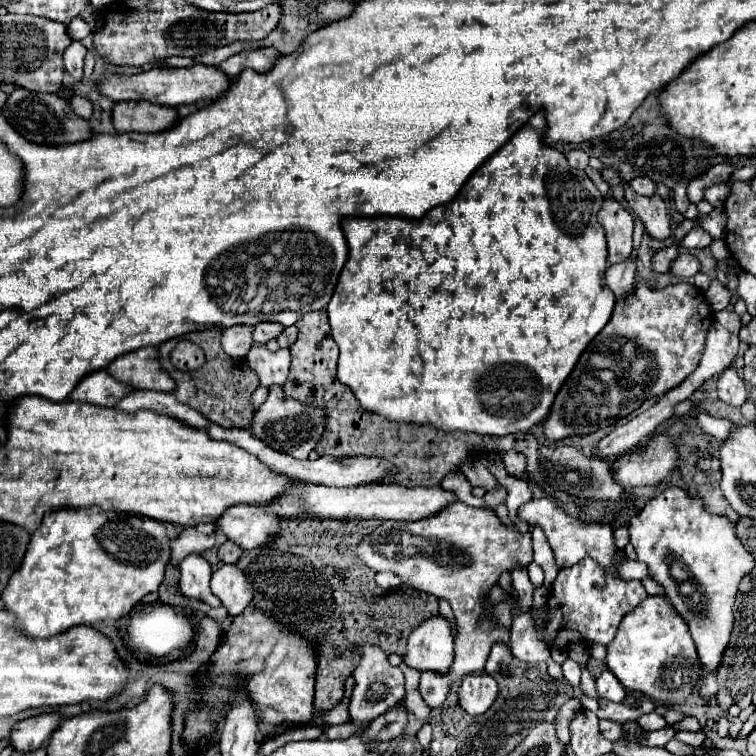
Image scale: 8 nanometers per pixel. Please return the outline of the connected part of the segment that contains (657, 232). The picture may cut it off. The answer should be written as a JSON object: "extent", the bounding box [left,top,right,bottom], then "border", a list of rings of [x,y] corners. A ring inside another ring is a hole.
{"extent":[631,197,671,241],"border":[[[635,197],[635,201],[631,201],[631,209],[635,209],[635,213],[643,221],[647,233],[653,239],[665,241],[667,237],[671,237],[669,213],[667,213],[667,205],[661,197],[659,197],[659,201],[643,201],[643,197]]]}

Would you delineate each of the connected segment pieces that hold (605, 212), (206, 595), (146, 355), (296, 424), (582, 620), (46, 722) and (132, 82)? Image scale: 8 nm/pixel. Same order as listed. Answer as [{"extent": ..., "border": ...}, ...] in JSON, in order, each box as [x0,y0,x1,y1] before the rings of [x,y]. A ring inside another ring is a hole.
[{"extent":[597,195,633,263],"border":[[[605,195],[597,219],[607,235],[609,263],[625,261],[633,249],[633,215],[629,209],[615,201],[613,195]]]},{"extent":[179,555,221,607],"border":[[[189,555],[181,561],[181,579],[179,579],[179,591],[185,597],[199,597],[203,603],[211,607],[219,607],[221,601],[211,593],[209,581],[211,581],[211,565],[199,557],[199,555]]]},{"extent":[107,347,175,391],"border":[[[143,347],[133,353],[125,353],[117,357],[107,371],[137,389],[153,389],[153,391],[173,391],[175,381],[167,375],[167,371],[159,363],[157,347]]]},{"extent":[251,385,325,459],"border":[[[273,385],[273,387],[269,387],[267,401],[255,411],[251,431],[255,437],[265,441],[275,451],[293,455],[295,459],[307,459],[325,431],[325,413],[323,411],[325,411],[323,407],[313,407],[309,403],[297,403],[295,399],[285,399],[283,387]]]},{"extent":[545,557,647,647],"border":[[[589,557],[561,569],[555,585],[559,585],[559,589],[553,591],[549,599],[551,609],[545,623],[545,643],[549,647],[567,647],[575,641],[599,641],[607,645],[609,641],[613,641],[623,615],[637,607],[643,599],[647,599],[647,591],[643,589],[641,581],[617,579],[617,575],[605,573],[605,567]]]},{"extent":[9,713,61,753],"border":[[[43,713],[29,719],[23,719],[13,725],[9,735],[9,745],[13,751],[29,753],[45,745],[45,741],[51,737],[51,733],[57,729],[61,717],[57,713]]]},{"extent":[99,63,231,107],"border":[[[195,63],[185,69],[163,69],[163,67],[153,67],[145,73],[137,75],[109,75],[103,79],[99,85],[101,95],[107,95],[115,101],[135,101],[135,99],[147,99],[151,103],[159,105],[169,105],[169,107],[179,107],[183,103],[195,103],[201,99],[219,99],[221,95],[227,93],[231,85],[231,77],[227,77],[217,65],[201,65]]]}]

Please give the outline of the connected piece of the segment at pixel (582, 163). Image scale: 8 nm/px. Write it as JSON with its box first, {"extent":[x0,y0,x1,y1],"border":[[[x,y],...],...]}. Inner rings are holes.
{"extent":[565,149,589,169],"border":[[[571,149],[565,155],[569,161],[569,167],[573,167],[573,169],[585,169],[589,165],[589,155],[581,149]]]}

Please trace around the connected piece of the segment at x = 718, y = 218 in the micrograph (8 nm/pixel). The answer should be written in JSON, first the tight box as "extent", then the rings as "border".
{"extent":[701,209,727,239],"border":[[[713,209],[711,215],[703,215],[703,219],[701,219],[701,227],[703,227],[713,239],[719,239],[719,237],[725,235],[725,223],[727,223],[727,219],[725,219],[723,209]]]}

